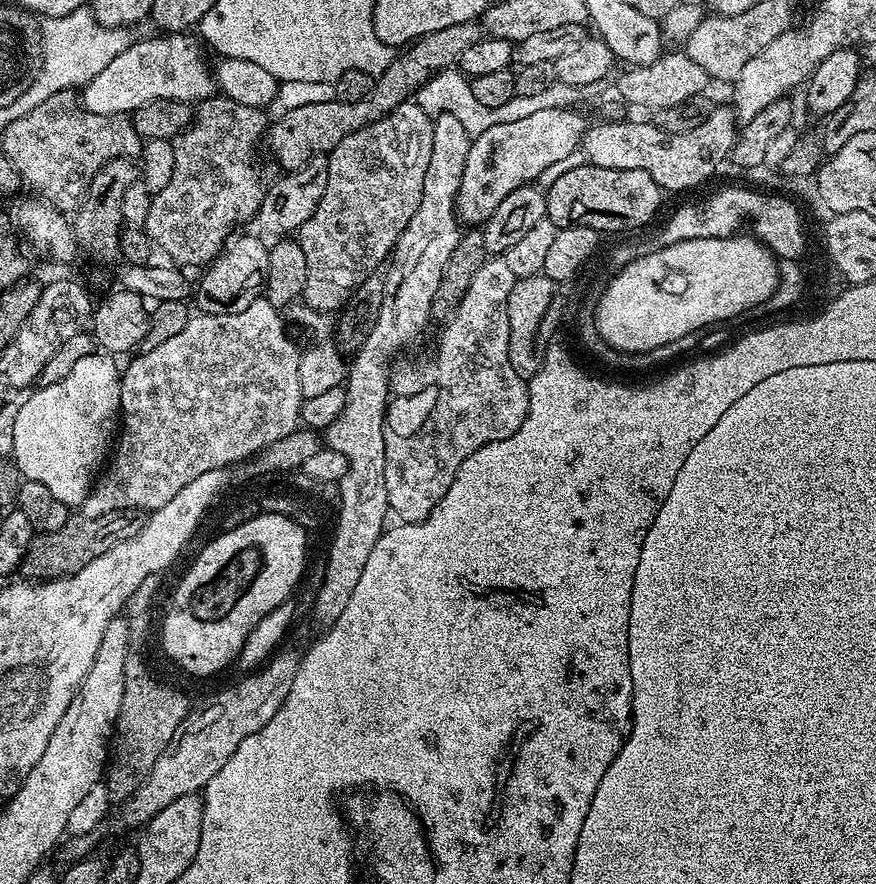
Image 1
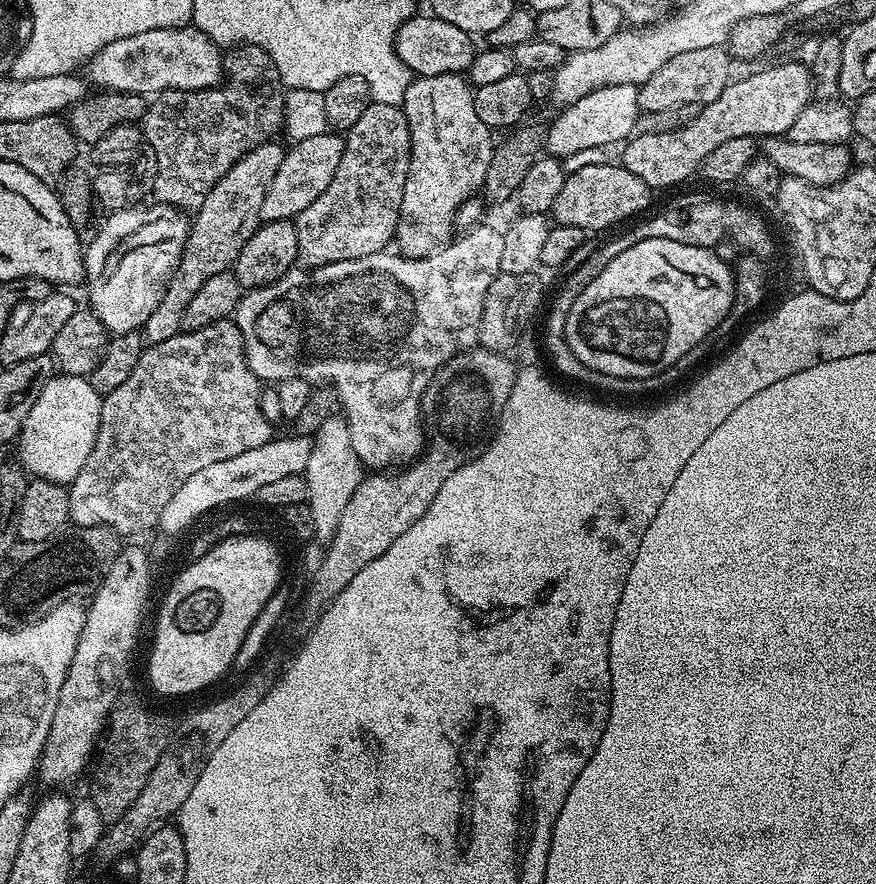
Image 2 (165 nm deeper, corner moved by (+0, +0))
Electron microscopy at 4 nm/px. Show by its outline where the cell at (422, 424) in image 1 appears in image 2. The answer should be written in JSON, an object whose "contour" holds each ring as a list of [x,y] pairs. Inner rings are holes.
{"contour":[[[477,223],[460,234],[464,236],[458,237],[459,235],[457,235],[451,242],[445,243],[428,256],[411,258],[397,254],[395,251],[392,253],[392,250],[385,250],[366,254],[362,258],[350,258],[342,262],[297,266],[291,268],[285,276],[278,278],[272,284],[245,291],[236,306],[234,323],[236,329],[240,331],[240,336],[244,339],[244,358],[248,361],[249,370],[262,382],[268,382],[268,380],[279,382],[297,376],[300,380],[305,380],[309,386],[329,384],[336,391],[336,396],[340,399],[341,406],[344,407],[342,416],[348,422],[350,442],[354,446],[354,454],[360,459],[361,465],[365,469],[388,470],[393,466],[411,464],[426,447],[426,432],[422,427],[422,413],[420,411],[420,399],[424,397],[426,374],[439,368],[451,356],[456,356],[460,352],[467,352],[477,343],[478,326],[482,318],[482,306],[486,300],[486,290],[490,290],[490,282],[494,282],[494,278],[501,273],[503,231],[499,227],[497,229],[491,228],[490,225],[484,223]]]}

